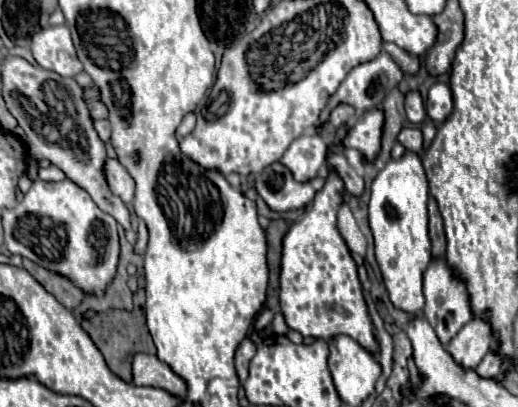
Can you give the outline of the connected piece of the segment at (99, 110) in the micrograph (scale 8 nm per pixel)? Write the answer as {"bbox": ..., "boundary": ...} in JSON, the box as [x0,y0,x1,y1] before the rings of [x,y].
{"bbox":[84,88,106,120],"boundary":[[[98,88],[86,90],[84,96],[86,96],[86,104],[88,104],[88,110],[90,110],[92,118],[94,118],[94,120],[106,118],[106,106],[102,106],[102,100],[98,98]]]}

